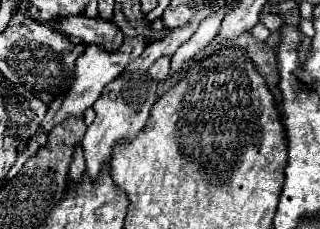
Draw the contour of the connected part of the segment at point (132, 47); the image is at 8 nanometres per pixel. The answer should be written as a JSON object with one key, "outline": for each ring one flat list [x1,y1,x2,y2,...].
{"outline":[[142,35,140,37,124,37,124,43,122,43,120,49,116,49,116,53,108,53,106,49,100,49,96,45,88,45,86,51,76,59,76,67,74,67,76,69,76,81,70,85,70,89,68,89,66,95,56,97,56,101,52,101,52,105,48,107,48,113,46,113,40,129,50,131,56,123,64,121,70,115,80,117,102,95,102,89,114,77,118,77,130,61,134,61,136,57,140,57,144,49,146,49,146,37,142,37]]}

